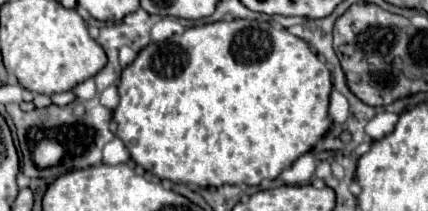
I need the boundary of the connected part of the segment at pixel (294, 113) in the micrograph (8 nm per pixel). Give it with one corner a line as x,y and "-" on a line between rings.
230,20
230,22
212,22
212,24
202,24
188,28
184,34
174,34
168,40
162,42
152,42
144,50
138,52
136,60
122,70
122,78
118,84
118,96
120,104
114,110
114,122
116,122
116,136
124,142
124,146
130,152
130,158
140,164
146,172
172,180
176,184
194,184
194,186
214,186
220,188
224,184
248,184
248,186
258,186
264,178
278,178
280,172
292,162
310,152
314,144
326,134
326,130
332,126
332,118
328,114
328,96
332,90
330,82
330,72
326,64
310,50
310,46
292,36
286,28
270,24
270,22
260,22
260,20

